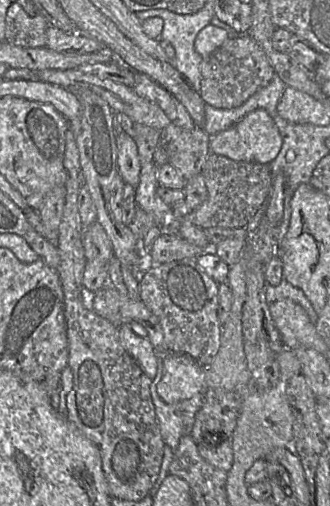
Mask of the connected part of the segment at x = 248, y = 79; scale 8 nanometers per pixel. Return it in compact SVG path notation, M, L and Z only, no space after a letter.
M250 33L230 37L220 48L204 58L198 92L205 104L219 109L231 109L240 106L265 87L274 73L270 61Z

